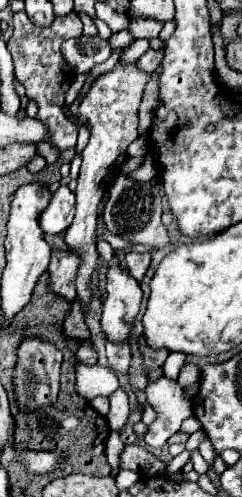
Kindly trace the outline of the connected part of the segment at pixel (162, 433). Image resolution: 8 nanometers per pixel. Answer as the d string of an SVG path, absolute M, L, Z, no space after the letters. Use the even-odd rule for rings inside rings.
M166 376L146 386L148 402L158 412L158 418L148 426L146 444L160 448L180 428L182 420L192 416L192 402L182 396L182 386Z

